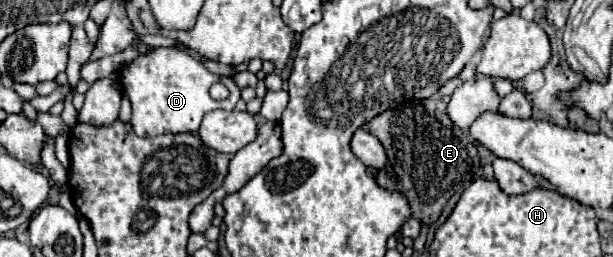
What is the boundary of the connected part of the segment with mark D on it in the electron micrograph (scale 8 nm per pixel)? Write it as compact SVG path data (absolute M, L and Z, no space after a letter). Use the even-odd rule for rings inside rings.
M154 48L146 54L136 56L130 64L120 68L122 94L132 104L132 128L138 136L158 136L158 134L182 134L198 132L200 122L206 112L216 108L232 110L240 100L240 88L232 78L222 78L212 74L202 62L186 52L174 48ZM214 82L226 82L230 98L216 102L210 98L208 88Z

